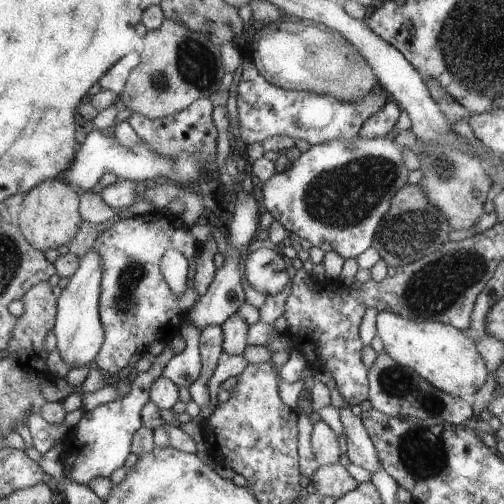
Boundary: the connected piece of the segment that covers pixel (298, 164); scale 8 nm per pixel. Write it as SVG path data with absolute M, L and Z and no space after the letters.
M359 135L333 139L311 145L286 172L275 174L264 182L264 210L286 229L290 238L306 239L309 245L322 249L324 253L335 251L345 260L355 259L375 244L377 232L388 216L393 200L408 184L409 172L404 161L404 150L391 135L371 139Z

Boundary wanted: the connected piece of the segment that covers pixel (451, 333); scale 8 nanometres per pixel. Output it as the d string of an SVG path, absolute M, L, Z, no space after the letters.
M387 311L380 312L376 321L377 336L382 339L386 353L400 366L410 368L418 375L421 375L424 380L430 382L437 390L471 401L472 396L486 383L489 372L485 361L478 353L474 342L467 338L462 330L439 321L413 321L412 318L406 319Z

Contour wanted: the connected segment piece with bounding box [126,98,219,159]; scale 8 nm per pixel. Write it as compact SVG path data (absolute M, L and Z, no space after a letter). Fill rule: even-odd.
M202 98L189 105L184 111L163 118L150 119L133 113L126 121L133 127L144 143L147 143L155 152L164 155L176 155L179 151L197 151L205 159L216 157L218 130L213 122L213 109L216 99Z

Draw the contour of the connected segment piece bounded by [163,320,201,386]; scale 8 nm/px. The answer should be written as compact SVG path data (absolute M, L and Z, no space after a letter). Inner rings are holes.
M188 320L180 327L180 336L186 347L175 355L165 367L163 377L168 377L176 385L192 385L201 374L200 334L195 324Z

